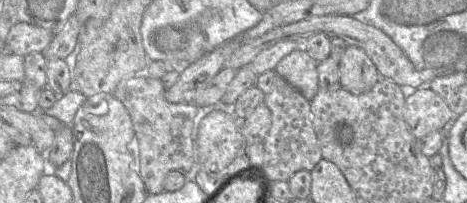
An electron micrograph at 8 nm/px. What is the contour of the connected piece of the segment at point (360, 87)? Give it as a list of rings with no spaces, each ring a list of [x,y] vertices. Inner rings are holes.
[[[348,46],[339,62],[339,83],[346,91],[358,95],[372,89],[380,74],[369,56],[359,47]]]

